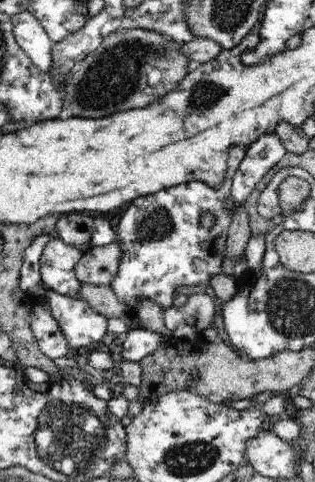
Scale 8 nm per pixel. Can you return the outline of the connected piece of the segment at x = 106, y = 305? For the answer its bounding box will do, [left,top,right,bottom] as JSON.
[80,283,138,330]

